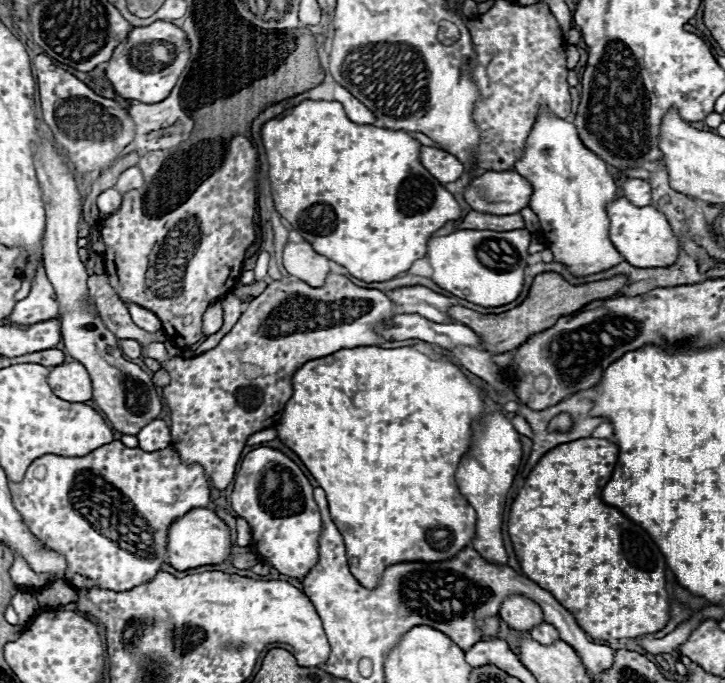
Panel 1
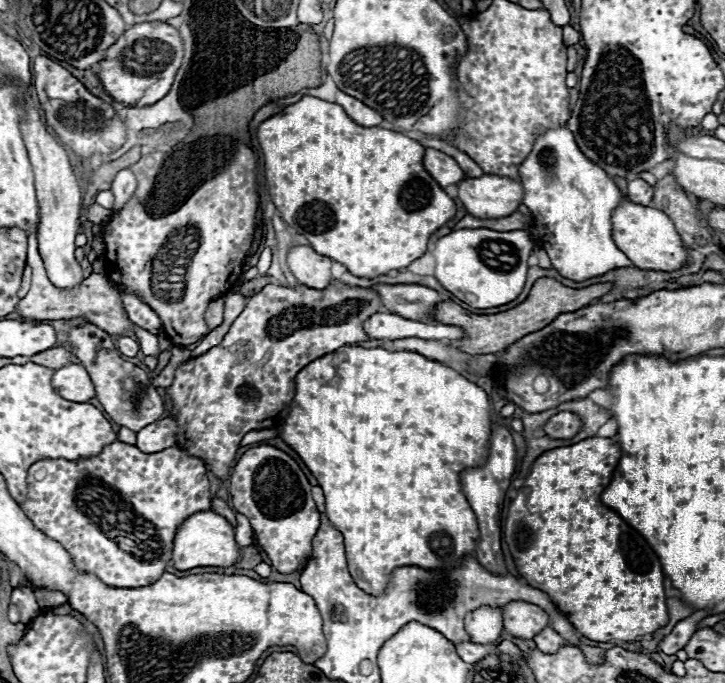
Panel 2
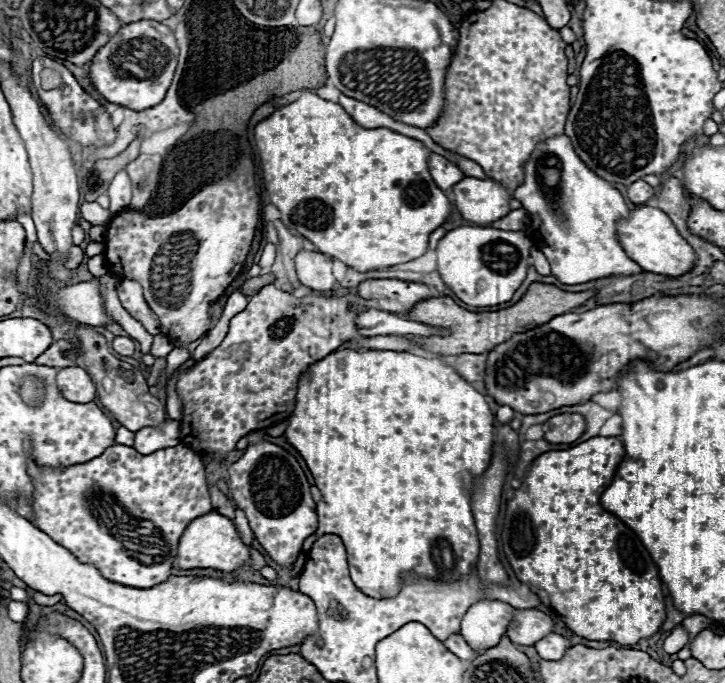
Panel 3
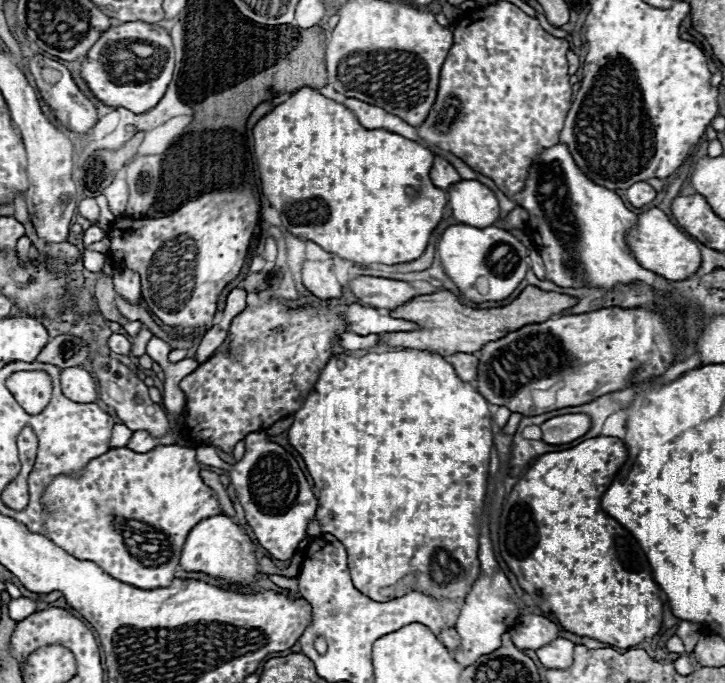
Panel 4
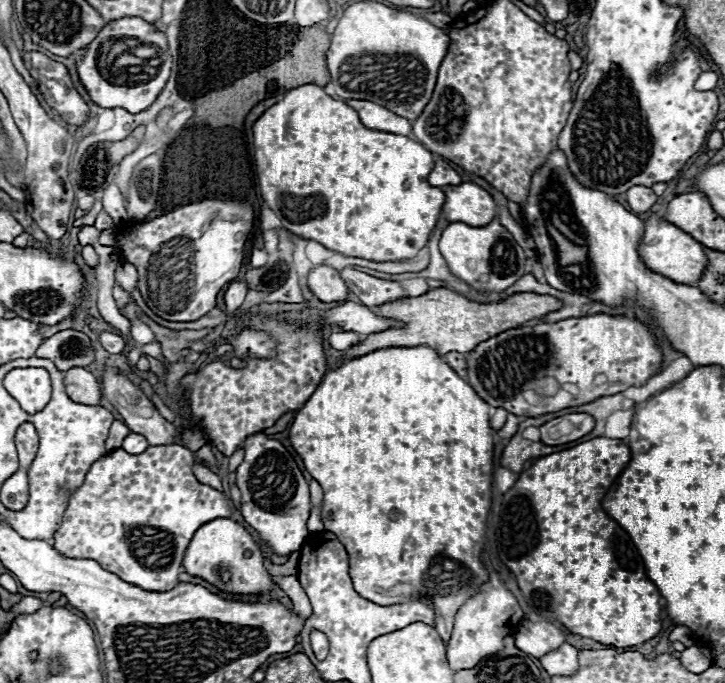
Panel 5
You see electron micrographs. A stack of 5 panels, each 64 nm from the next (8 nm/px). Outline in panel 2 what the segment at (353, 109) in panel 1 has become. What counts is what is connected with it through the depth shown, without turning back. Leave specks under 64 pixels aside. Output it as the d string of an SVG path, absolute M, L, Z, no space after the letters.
M338 90L338 94L336 94L336 102L338 102L338 104L346 110L346 114L348 114L356 124L360 124L360 126L378 126L378 124L382 122L382 116L380 116L376 110L372 110L372 108L368 108L366 104L362 104L360 100L344 94L342 90Z

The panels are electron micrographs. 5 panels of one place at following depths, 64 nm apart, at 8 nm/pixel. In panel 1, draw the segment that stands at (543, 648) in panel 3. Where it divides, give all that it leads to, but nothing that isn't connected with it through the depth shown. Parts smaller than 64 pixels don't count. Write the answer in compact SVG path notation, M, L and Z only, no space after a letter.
M542 622L542 624L534 626L534 628L530 630L530 636L532 636L534 640L540 640L542 644L552 644L554 640L560 638L558 632L556 632L556 628L554 628L552 624L548 624L548 622Z

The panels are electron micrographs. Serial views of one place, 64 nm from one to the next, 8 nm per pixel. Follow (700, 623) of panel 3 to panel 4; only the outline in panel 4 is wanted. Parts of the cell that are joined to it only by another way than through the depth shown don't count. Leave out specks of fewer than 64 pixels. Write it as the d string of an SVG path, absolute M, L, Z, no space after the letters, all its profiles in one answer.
M682 620L678 624L675 634L683 641L685 646L684 654L688 654L694 650L694 647L698 642L700 636L700 626L690 621Z

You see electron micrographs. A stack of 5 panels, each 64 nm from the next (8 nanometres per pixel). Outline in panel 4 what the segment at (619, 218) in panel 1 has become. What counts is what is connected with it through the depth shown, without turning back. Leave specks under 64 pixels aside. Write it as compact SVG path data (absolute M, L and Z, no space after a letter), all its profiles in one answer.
M650 208L650 210L644 210L642 214L638 214L634 228L628 230L628 234L626 234L626 244L642 268L646 268L666 280L684 280L700 268L698 246L676 224L672 224L670 218L658 208Z

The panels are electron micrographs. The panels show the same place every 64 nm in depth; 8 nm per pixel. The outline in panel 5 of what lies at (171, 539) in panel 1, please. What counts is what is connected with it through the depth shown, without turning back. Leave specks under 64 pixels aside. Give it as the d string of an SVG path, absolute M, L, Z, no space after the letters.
M216 518L194 532L184 554L184 570L216 584L228 594L268 594L274 582L264 568L264 558L260 546L244 526L230 518Z

